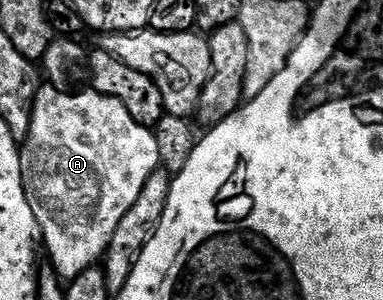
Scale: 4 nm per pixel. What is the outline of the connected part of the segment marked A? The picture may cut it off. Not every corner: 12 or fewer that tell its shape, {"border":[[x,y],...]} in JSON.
{"border":[[38,87],[25,197],[65,282],[161,162],[121,102]]}

